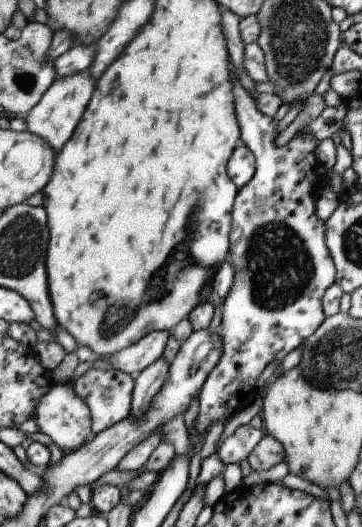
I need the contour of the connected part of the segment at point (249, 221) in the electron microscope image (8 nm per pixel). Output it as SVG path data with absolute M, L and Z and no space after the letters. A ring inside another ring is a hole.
M233 68L234 97L236 113L240 119L242 143L247 145L256 156L256 173L236 198L232 210L232 242L227 260L236 272L226 303L222 306L220 328L224 339L224 354L216 368L209 374L204 388L200 392L200 415L195 429L189 431L192 448L195 439L208 430L217 421L225 424L243 408L246 402L253 402L255 382L271 362L281 361L319 328L324 321L323 296L334 283L334 264L325 244L325 223L315 216L315 206L311 194L311 184L319 182L317 172L323 169L316 161L317 140L307 131L300 131L285 145L277 146L279 121L263 114L252 94L240 82Z

